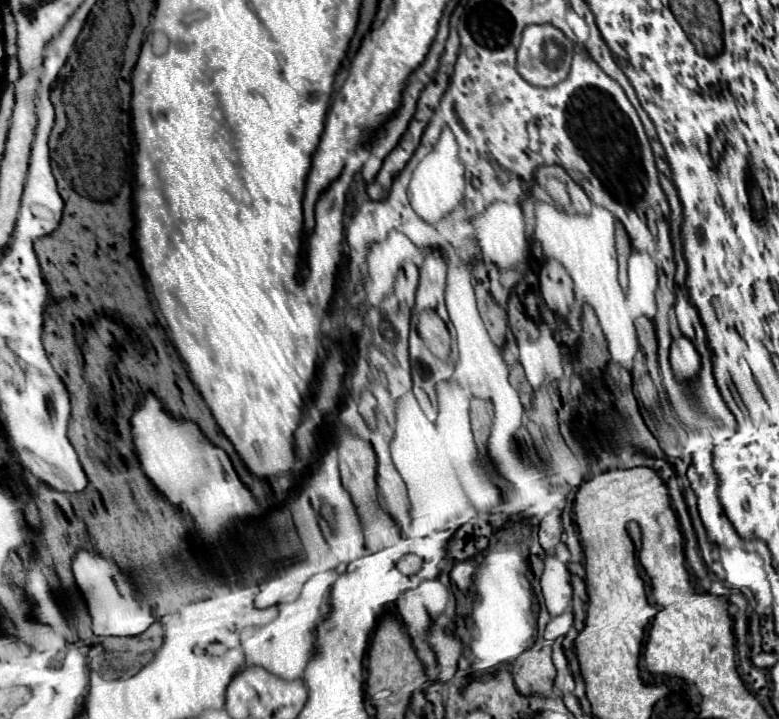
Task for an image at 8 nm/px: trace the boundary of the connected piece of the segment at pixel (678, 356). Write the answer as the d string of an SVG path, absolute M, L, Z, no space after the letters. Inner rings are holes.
M671 323L671 347L669 347L669 363L673 375L679 383L693 381L699 373L699 353L695 351L693 343L679 333L679 329Z

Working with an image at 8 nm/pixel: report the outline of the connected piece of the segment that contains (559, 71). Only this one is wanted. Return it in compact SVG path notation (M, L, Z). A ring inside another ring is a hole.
M529 25L523 31L523 41L517 49L517 73L535 87L553 87L569 75L573 43L551 25Z

